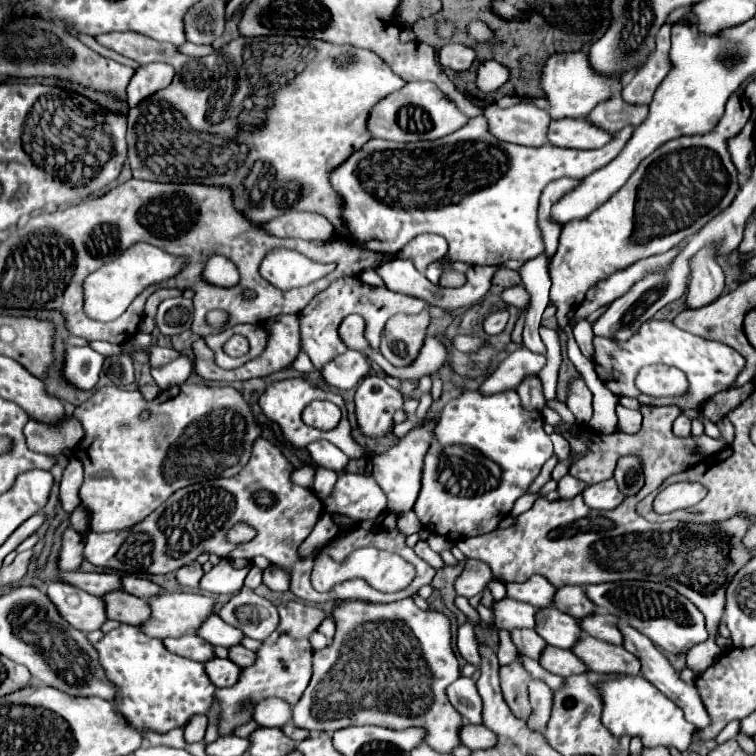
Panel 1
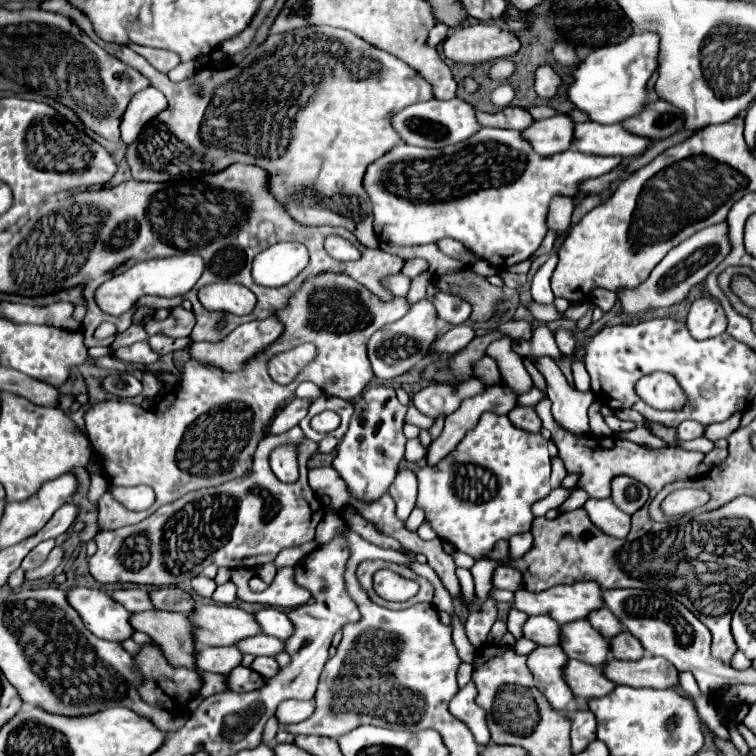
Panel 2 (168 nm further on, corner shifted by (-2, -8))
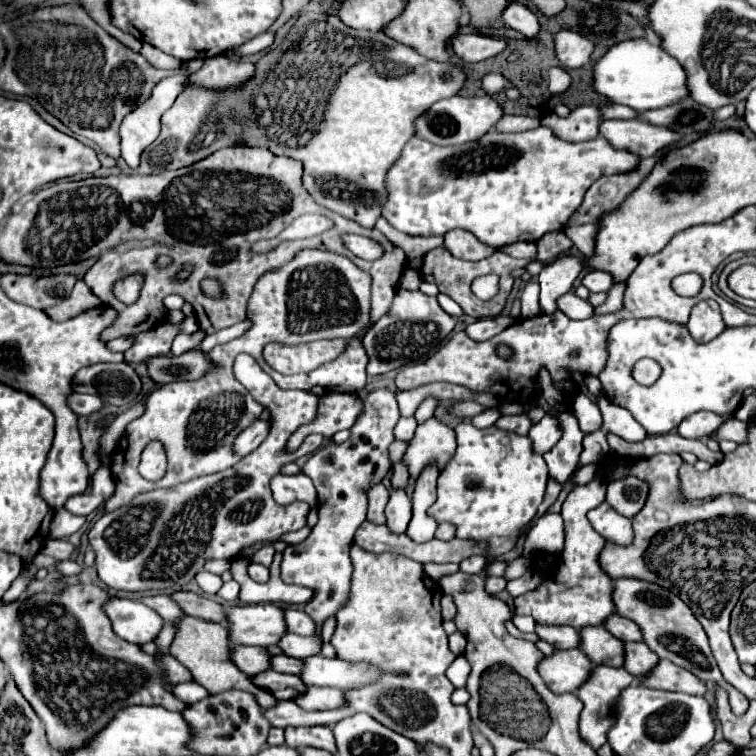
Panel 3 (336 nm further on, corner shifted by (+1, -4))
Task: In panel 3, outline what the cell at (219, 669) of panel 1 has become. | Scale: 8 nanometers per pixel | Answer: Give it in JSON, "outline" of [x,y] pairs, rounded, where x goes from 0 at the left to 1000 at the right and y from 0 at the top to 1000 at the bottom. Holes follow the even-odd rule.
{"outline":[[[345,889],[345,894],[335,894],[335,905],[345,913],[358,915],[366,926],[382,926],[403,913],[396,894],[385,892],[369,892],[369,889]]]}

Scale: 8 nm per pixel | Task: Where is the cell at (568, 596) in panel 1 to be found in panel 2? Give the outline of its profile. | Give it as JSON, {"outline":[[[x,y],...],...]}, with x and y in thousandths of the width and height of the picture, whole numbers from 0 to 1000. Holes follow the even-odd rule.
{"outline":[[[799,802],[794,804],[794,810],[783,810],[783,815],[778,815],[778,823],[799,841],[799,844],[812,844],[823,836],[823,825],[820,820],[815,820],[815,815]]]}

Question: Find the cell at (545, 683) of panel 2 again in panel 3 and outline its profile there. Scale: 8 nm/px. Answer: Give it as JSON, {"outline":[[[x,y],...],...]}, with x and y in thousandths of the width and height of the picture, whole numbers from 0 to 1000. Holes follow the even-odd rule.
{"outline":[[[758,857],[758,860],[734,860],[729,868],[721,868],[710,889],[721,899],[729,915],[747,918],[747,915],[763,915],[763,910],[776,899],[782,886],[784,886],[784,876],[779,876],[779,870],[766,857]]]}

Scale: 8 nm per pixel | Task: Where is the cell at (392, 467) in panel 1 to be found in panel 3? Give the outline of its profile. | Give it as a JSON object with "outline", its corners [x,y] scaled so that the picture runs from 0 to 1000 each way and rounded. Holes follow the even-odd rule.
{"outline":[[[520,646],[515,667],[509,672],[512,696],[522,706],[533,706],[538,701],[538,693],[544,688],[544,661],[538,659],[533,646]]]}

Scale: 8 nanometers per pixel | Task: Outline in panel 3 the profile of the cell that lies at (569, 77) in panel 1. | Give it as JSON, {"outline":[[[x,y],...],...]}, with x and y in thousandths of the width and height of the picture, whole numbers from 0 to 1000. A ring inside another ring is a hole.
{"outline":[[[858,50],[824,53],[808,61],[792,79],[784,82],[784,119],[808,138],[824,138],[843,148],[885,140],[906,130],[906,95],[901,85]]]}

